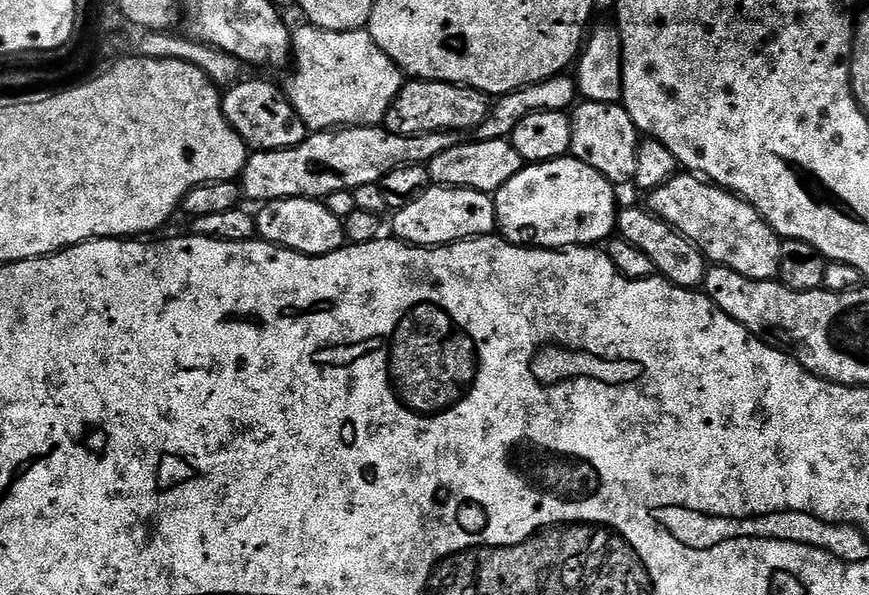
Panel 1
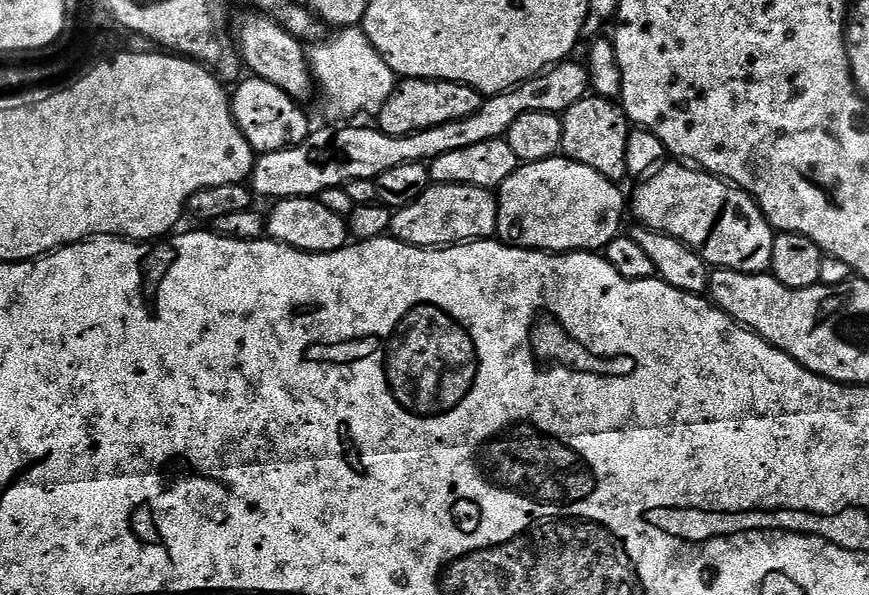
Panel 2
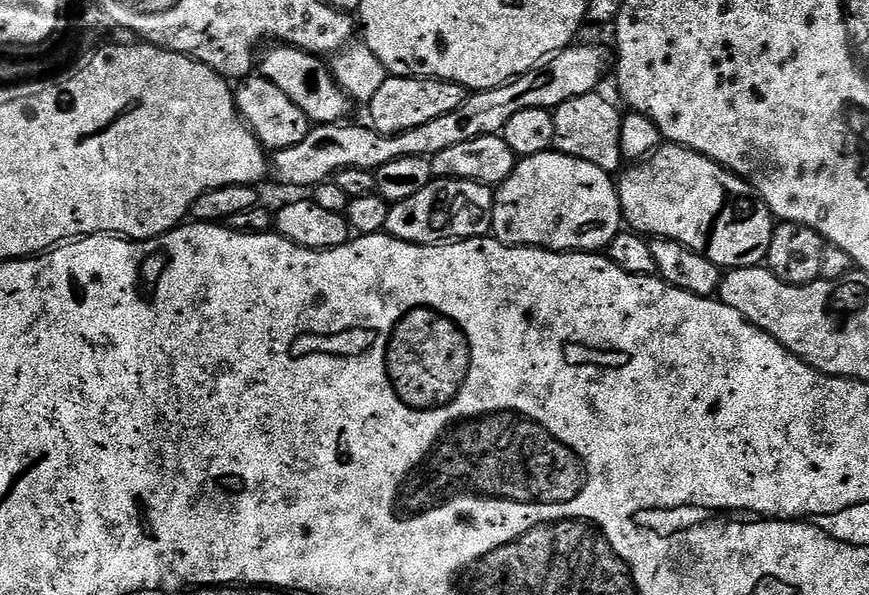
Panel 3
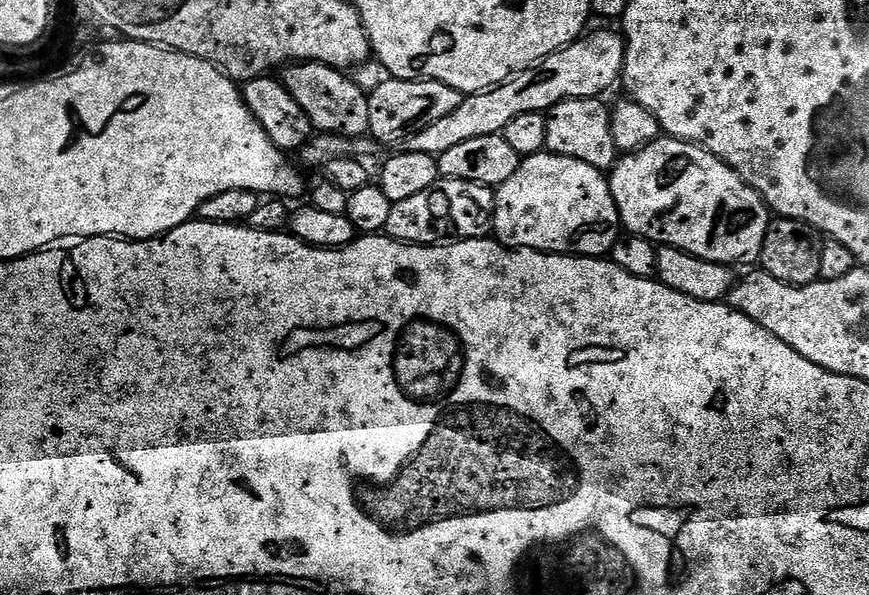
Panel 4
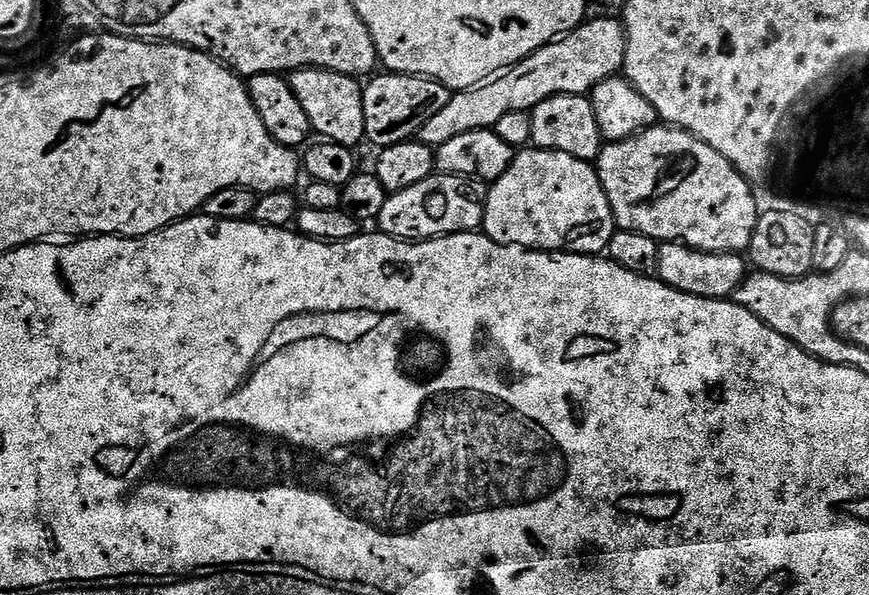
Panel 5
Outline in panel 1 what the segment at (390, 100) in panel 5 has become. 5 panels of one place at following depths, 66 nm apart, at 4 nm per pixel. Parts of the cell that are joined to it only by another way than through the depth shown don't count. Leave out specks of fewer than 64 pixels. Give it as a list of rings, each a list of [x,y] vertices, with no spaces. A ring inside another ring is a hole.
[[[417,80],[405,83],[384,116],[383,127],[394,136],[417,136],[427,132],[454,132],[479,128],[490,111],[490,100],[476,88],[447,84],[441,80]]]

